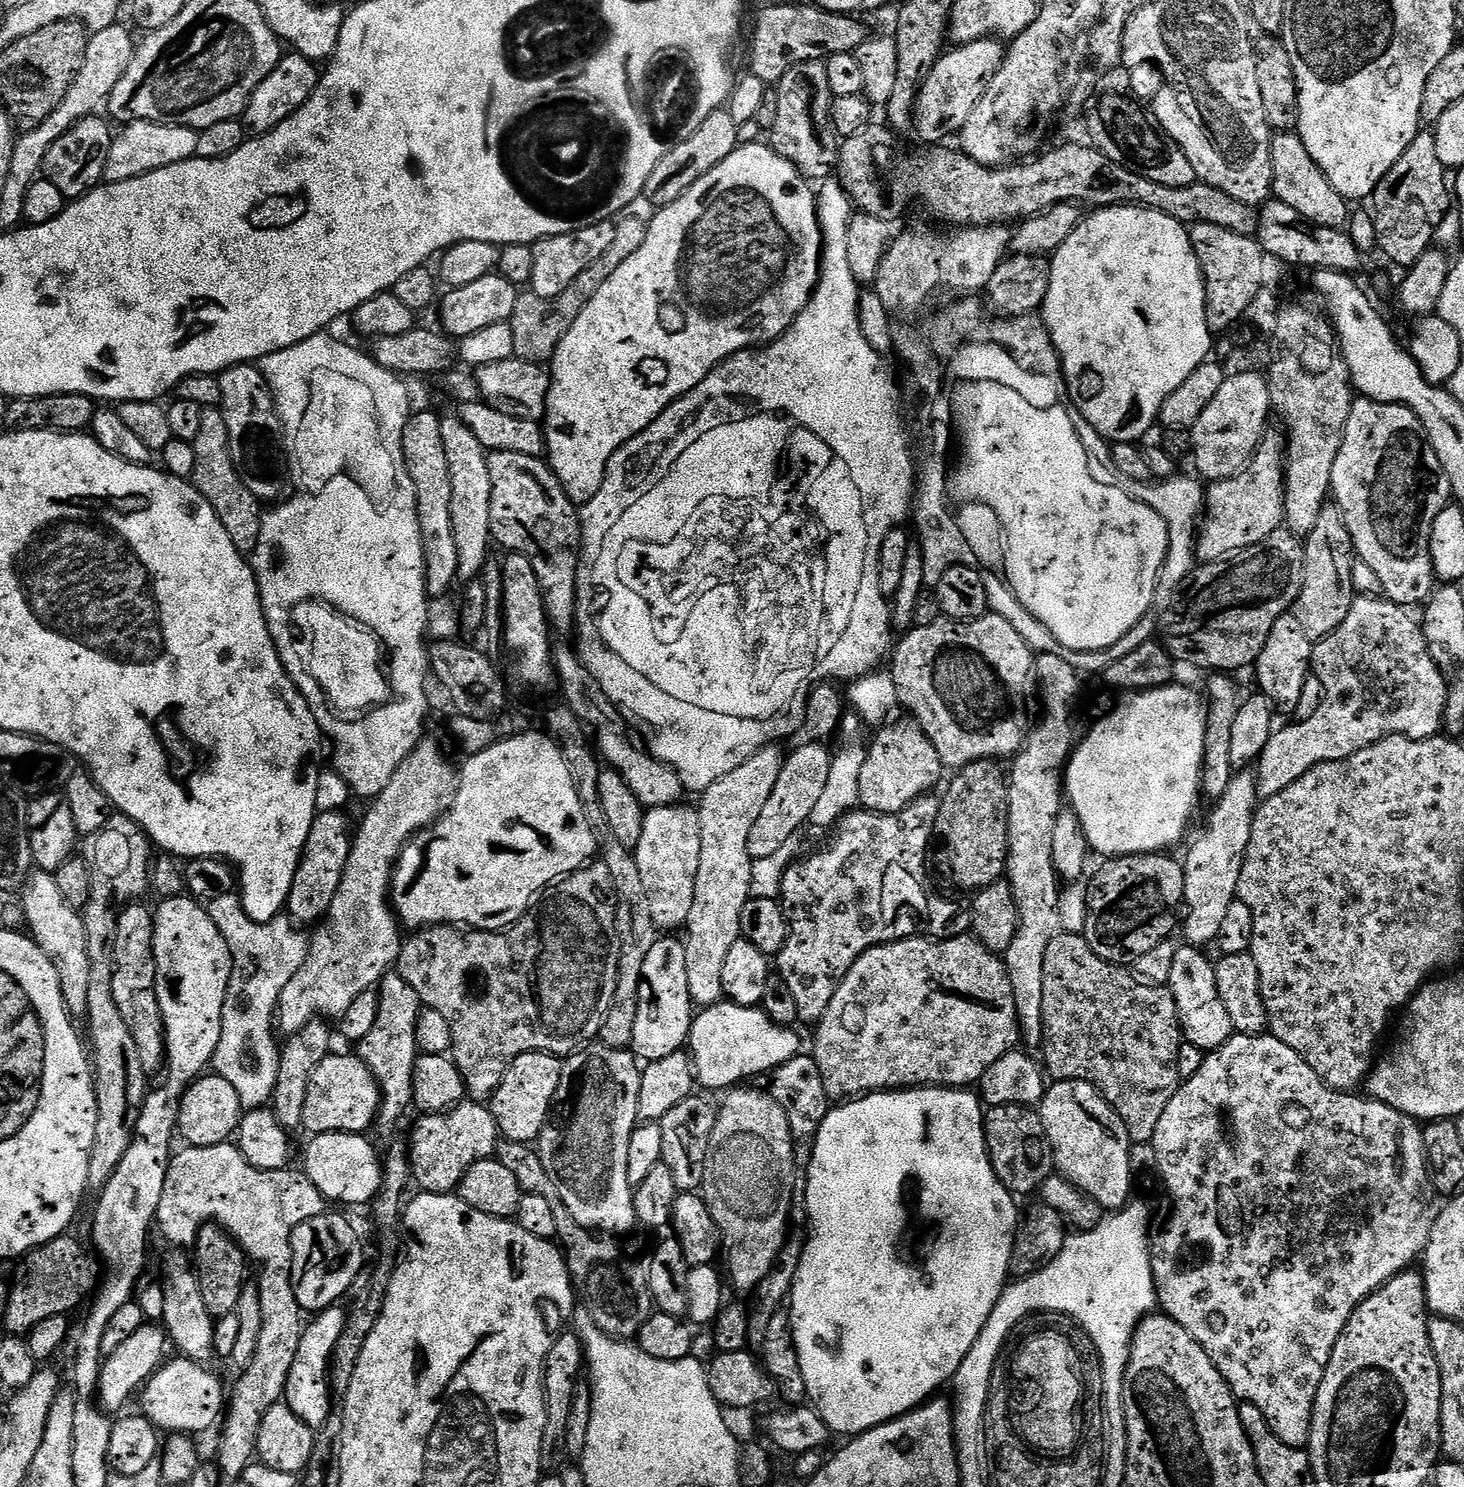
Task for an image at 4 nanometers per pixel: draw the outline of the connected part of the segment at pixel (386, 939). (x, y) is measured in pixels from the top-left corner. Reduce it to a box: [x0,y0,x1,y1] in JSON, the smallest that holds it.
[276,739,454,1034]

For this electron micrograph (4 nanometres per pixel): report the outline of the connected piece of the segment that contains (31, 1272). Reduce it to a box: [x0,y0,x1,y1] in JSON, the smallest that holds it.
[2,1234,98,1334]

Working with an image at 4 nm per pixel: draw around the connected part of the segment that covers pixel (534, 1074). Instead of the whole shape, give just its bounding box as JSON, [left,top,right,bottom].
[490,1052,561,1145]

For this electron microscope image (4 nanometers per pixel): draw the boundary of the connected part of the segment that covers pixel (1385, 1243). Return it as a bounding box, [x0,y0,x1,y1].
[1150,1034,1442,1449]

